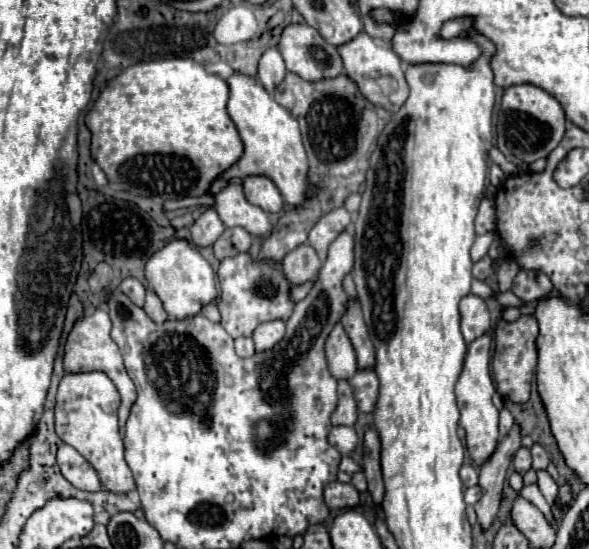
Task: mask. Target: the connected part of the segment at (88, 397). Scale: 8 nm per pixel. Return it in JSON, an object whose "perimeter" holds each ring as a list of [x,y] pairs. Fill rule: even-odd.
{"perimeter":[[[103,372],[65,374],[57,390],[55,432],[65,444],[73,446],[85,460],[89,460],[95,466],[101,484],[109,492],[127,494],[135,488],[135,480],[123,458],[125,444],[119,430],[117,408],[119,408],[119,392],[111,384],[107,374]]]}

